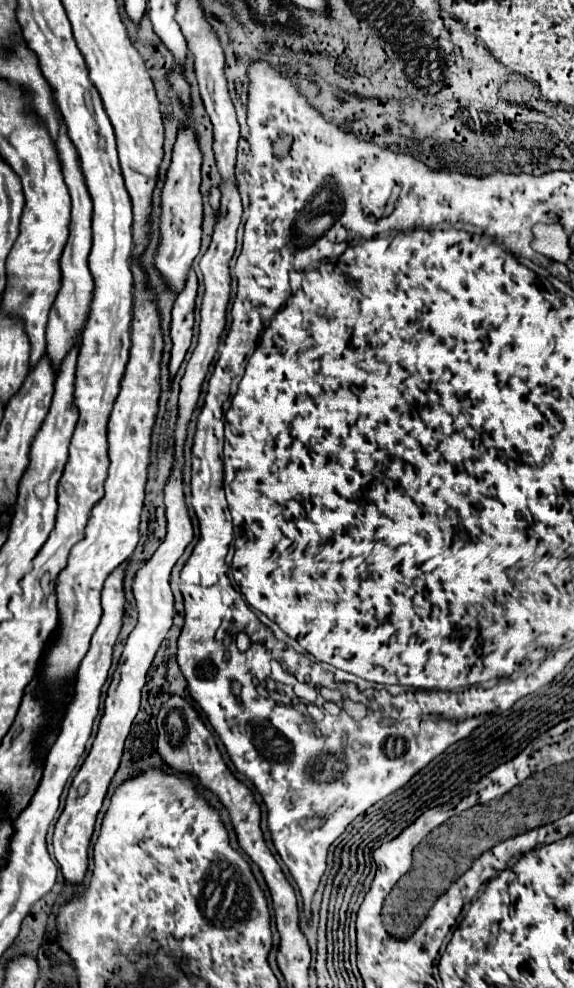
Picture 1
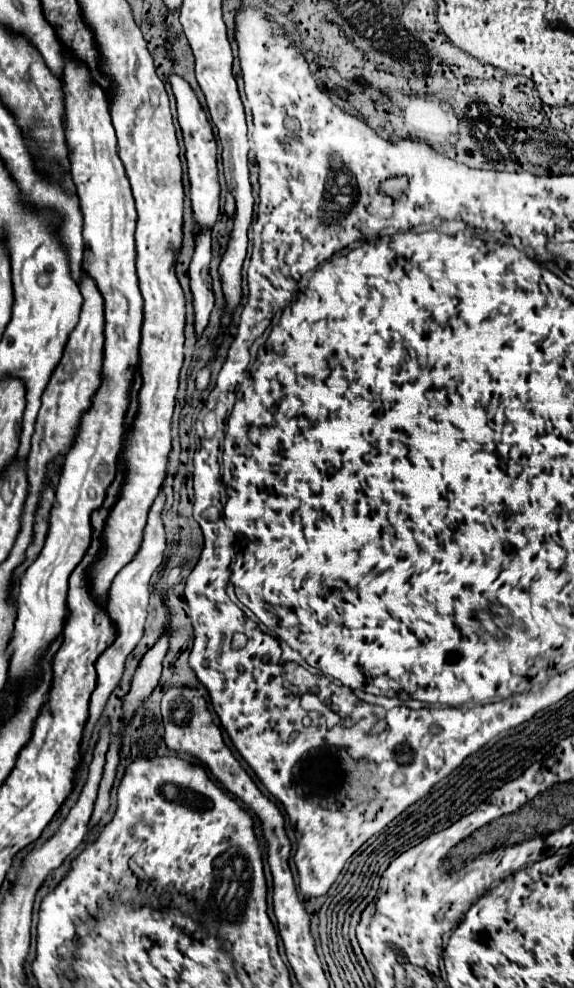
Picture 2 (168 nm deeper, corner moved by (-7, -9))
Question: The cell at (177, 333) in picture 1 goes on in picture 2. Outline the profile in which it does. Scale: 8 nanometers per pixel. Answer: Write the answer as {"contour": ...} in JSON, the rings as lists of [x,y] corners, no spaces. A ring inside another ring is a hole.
{"contour":[[[209,231],[197,235],[195,255],[189,265],[189,285],[193,295],[195,309],[195,335],[199,337],[209,323],[209,313],[213,309],[213,291],[209,277],[209,259],[211,259],[211,237]]]}

